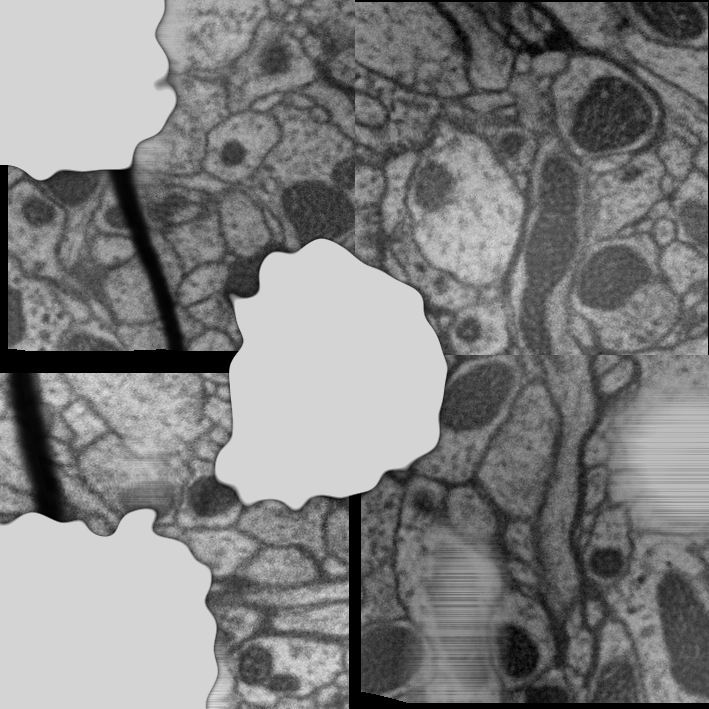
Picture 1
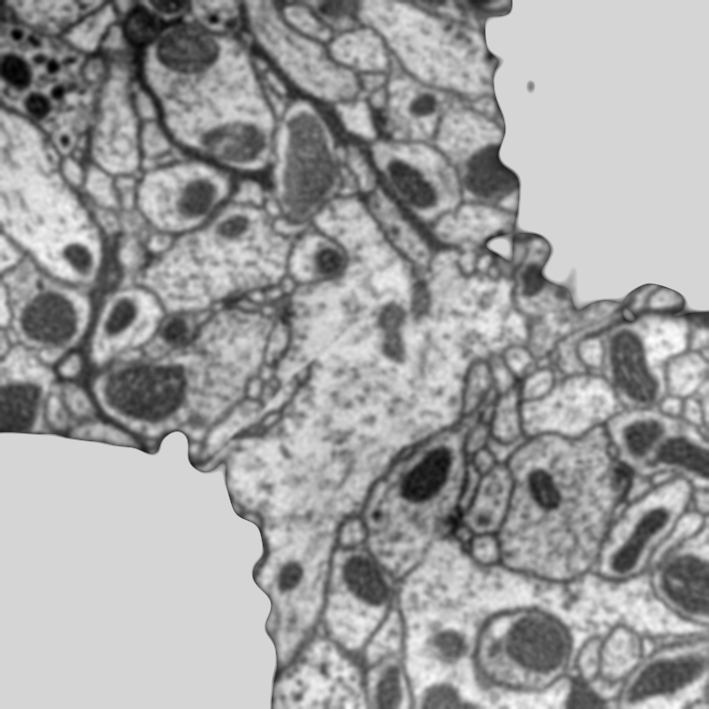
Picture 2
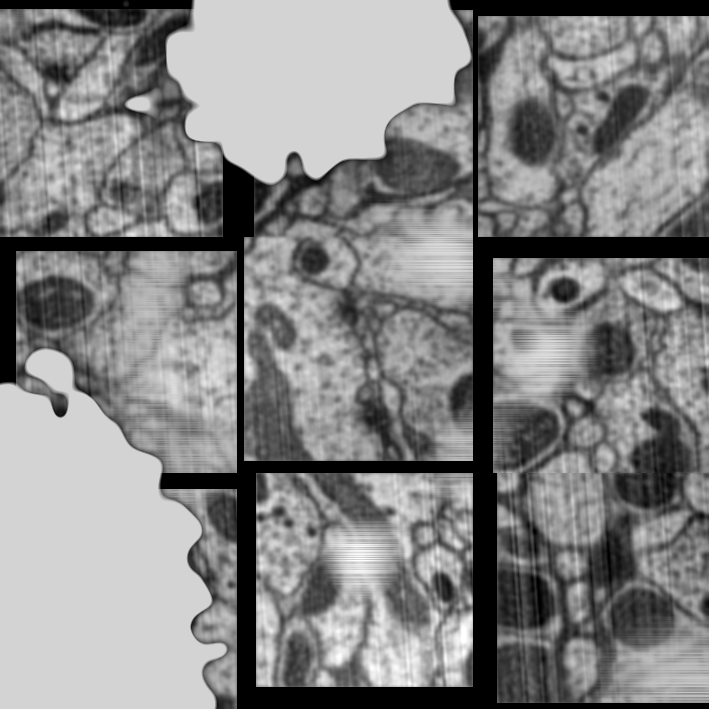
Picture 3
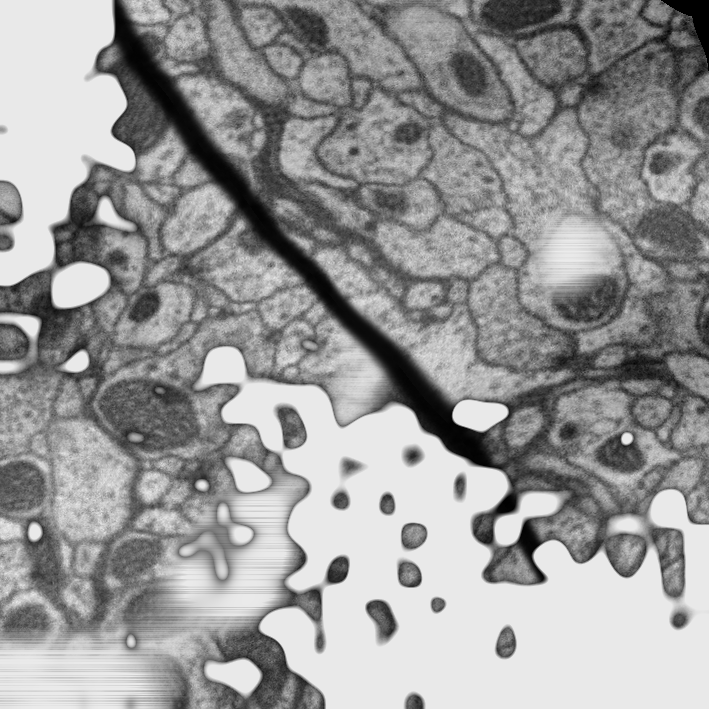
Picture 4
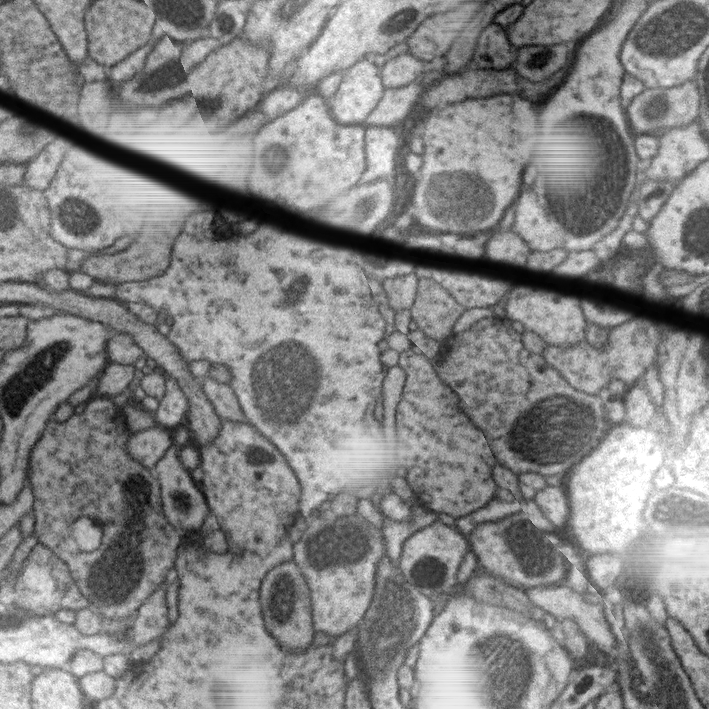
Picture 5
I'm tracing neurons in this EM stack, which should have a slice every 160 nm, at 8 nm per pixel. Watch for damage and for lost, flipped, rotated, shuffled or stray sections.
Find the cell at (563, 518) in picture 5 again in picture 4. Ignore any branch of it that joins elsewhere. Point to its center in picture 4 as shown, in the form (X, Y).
(152, 485)

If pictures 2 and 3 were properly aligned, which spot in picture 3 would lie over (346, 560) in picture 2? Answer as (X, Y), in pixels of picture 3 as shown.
(330, 580)

